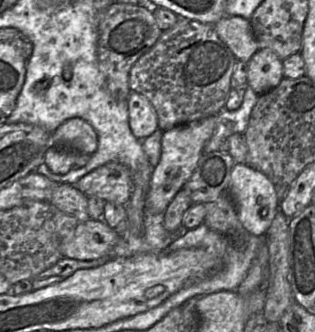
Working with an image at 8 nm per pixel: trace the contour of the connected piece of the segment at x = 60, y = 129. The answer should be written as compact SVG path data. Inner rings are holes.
M70 118L59 125L51 134L51 143L66 143L86 155L92 155L98 147L94 128L81 118Z

